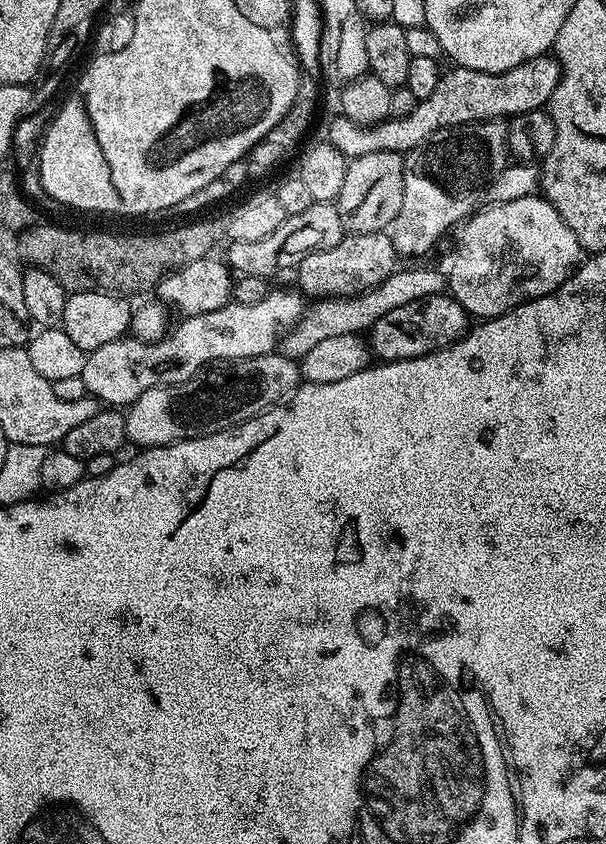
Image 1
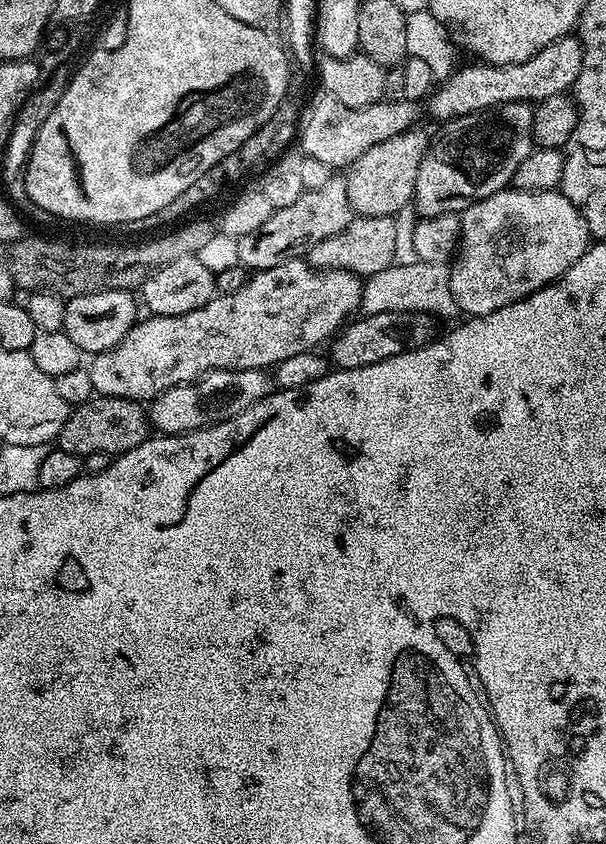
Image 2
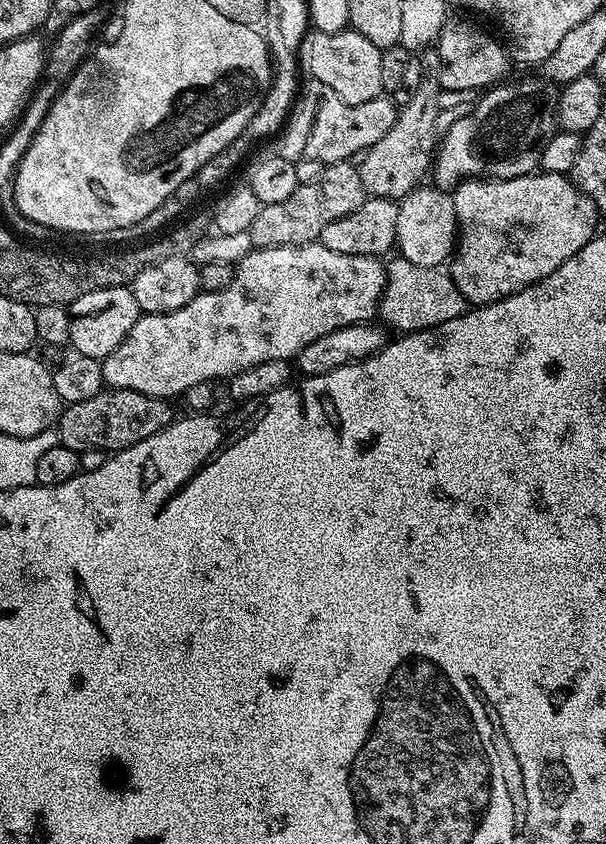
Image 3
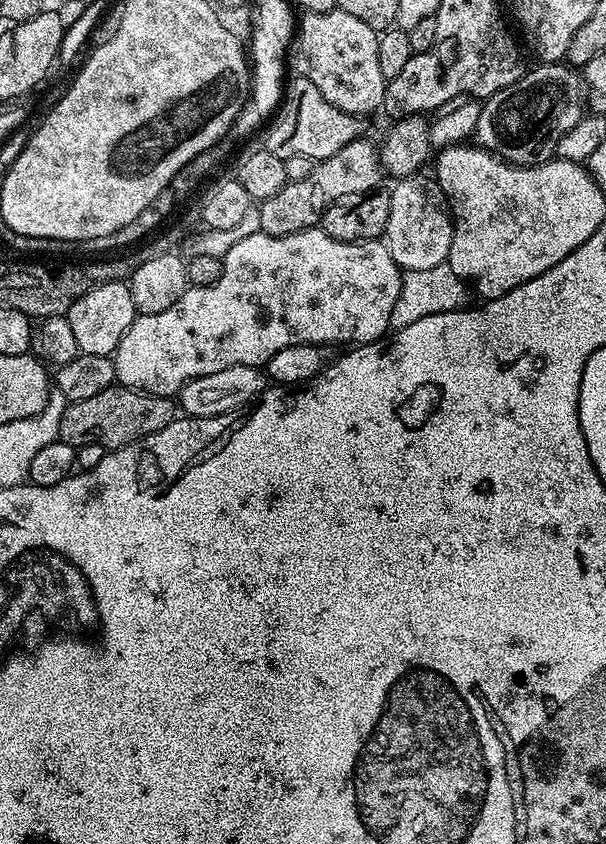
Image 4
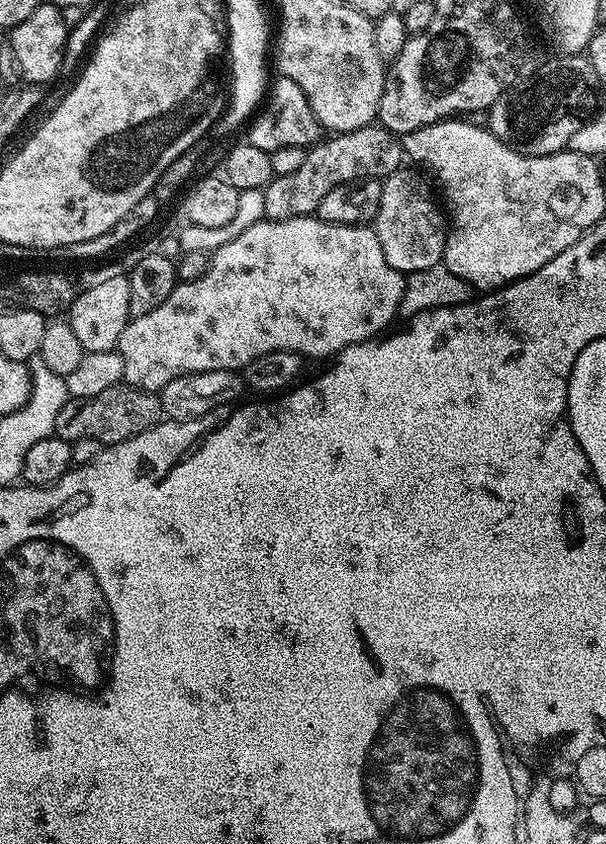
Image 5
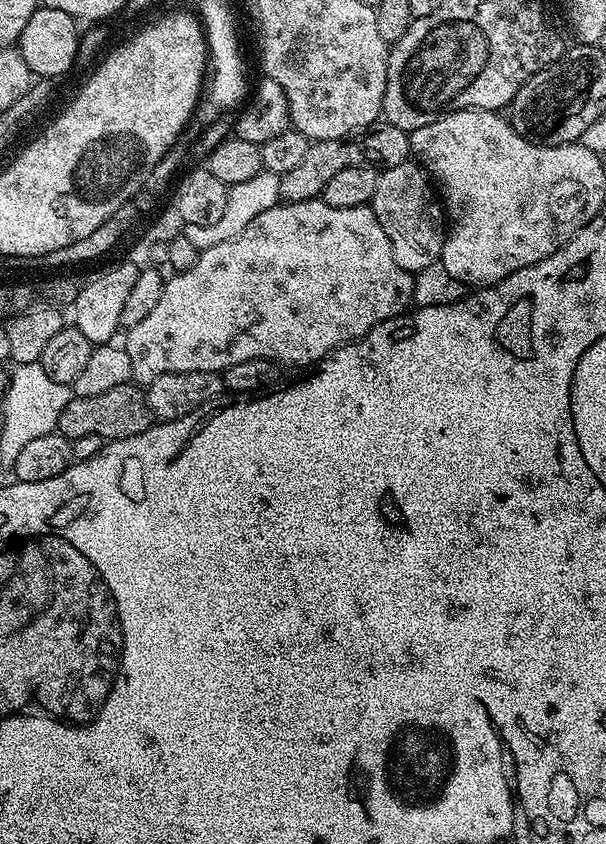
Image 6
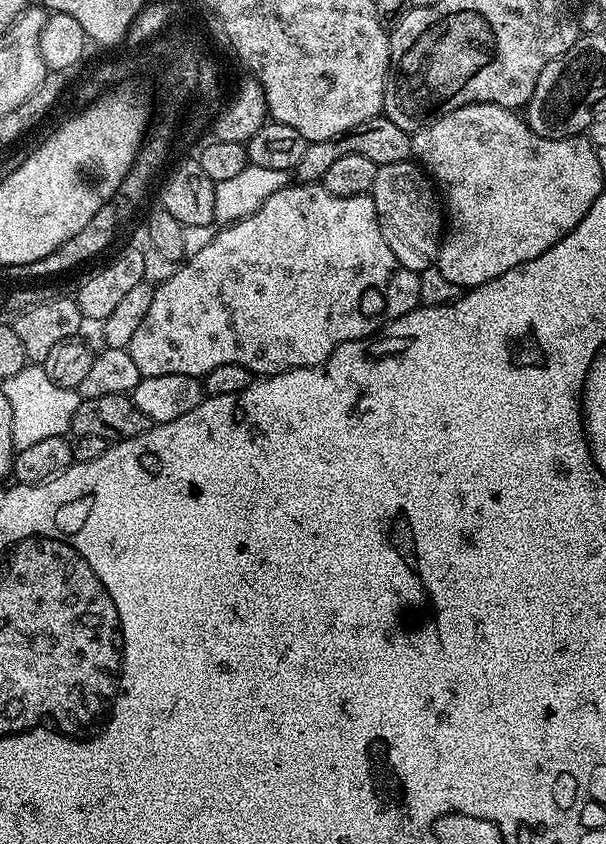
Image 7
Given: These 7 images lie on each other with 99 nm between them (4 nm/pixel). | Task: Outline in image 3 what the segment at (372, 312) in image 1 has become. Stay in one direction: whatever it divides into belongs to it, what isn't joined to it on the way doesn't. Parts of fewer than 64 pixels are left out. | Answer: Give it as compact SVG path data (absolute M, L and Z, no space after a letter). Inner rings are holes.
M395 259L387 261L384 270L386 286L378 309L379 319L389 329L397 328L395 331L400 334L421 332L427 328L436 328L442 322L450 322L450 318L464 315L464 295L458 286L454 286L454 278L447 267L414 266L414 262L409 260Z

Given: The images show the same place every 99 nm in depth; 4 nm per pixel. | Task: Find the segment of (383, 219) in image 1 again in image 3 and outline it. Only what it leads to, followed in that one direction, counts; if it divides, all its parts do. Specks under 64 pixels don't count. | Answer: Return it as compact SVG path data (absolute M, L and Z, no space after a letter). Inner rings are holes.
M432 77L422 81L420 89L405 104L401 103L399 105L394 126L390 126L390 130L386 130L386 134L382 134L381 140L374 142L374 146L370 146L368 151L363 153L358 167L362 178L362 186L369 197L377 196L378 198L399 202L414 191L415 188L421 187L423 180L420 179L427 172L429 175L430 165L433 163L438 147L438 128L436 132L436 123L440 120L439 96L442 96L439 79Z

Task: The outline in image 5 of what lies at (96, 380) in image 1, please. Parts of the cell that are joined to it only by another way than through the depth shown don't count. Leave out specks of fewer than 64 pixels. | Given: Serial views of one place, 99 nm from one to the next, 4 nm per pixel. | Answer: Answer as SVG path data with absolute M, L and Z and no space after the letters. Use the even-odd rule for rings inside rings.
M319 215L299 216L298 218L286 218L285 220L269 220L267 218L254 222L254 226L246 226L238 238L230 238L226 246L222 246L216 252L211 253L208 261L208 269L202 278L194 282L177 283L176 288L155 310L150 314L131 317L122 330L122 338L118 345L118 351L122 358L122 370L124 371L123 383L132 388L140 388L143 392L159 393L166 382L174 382L174 378L182 378L186 374L205 372L206 370L242 370L254 358L271 352L297 352L301 358L308 356L335 357L346 346L357 344L363 340L370 340L373 336L379 336L389 327L392 319L397 319L402 294L404 293L405 273L394 270L390 262L386 262L386 254L382 254L382 242L378 242L378 234L375 227L357 226L355 224L331 224L320 219Z

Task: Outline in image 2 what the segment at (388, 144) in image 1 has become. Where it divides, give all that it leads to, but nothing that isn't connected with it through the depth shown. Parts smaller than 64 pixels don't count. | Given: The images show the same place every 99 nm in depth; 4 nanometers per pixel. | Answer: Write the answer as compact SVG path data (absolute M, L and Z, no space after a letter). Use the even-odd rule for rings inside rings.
M569 34L550 42L550 46L538 50L538 54L534 54L534 58L526 58L526 62L470 62L472 64L466 68L457 67L449 75L453 76L427 97L428 112L436 122L443 122L475 112L487 112L489 108L497 108L506 102L539 102L565 95L569 90L575 89L576 79L582 70L583 53L584 45L580 43L579 35ZM320 94L317 100L303 105L298 125L298 148L304 156L318 158L318 162L326 162L333 170L346 170L366 150L378 146L378 142L386 142L386 138L401 136L417 127L420 116L415 100L379 100L377 104L351 108L331 94Z

